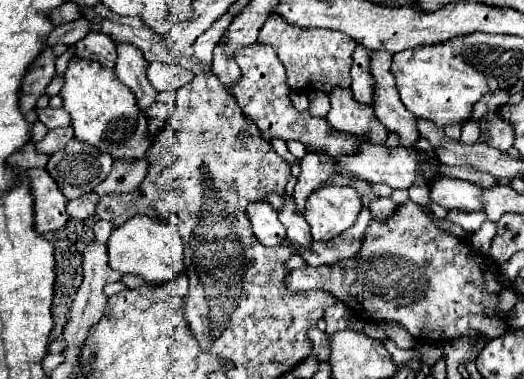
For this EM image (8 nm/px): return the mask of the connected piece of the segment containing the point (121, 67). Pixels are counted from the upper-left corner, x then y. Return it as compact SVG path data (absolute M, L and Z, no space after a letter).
M117 43L115 73L121 83L131 87L141 111L147 111L157 97L157 89L147 79L147 65L149 63L145 61L143 53L137 47L131 47L127 43Z

